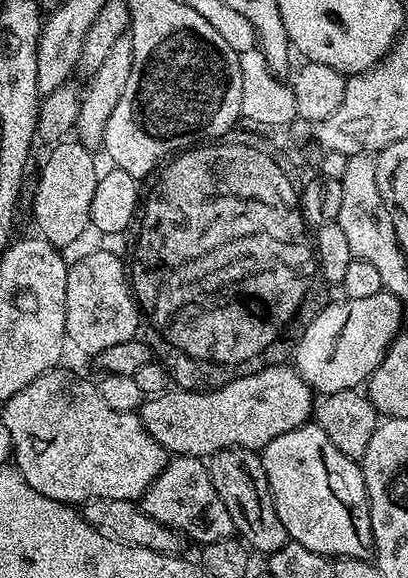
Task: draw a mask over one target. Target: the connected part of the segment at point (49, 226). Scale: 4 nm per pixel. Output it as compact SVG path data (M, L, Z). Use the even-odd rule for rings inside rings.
M59 141L47 151L50 152L42 163L42 172L38 175L38 185L34 189L34 223L38 226L37 234L41 238L46 239L53 247L67 249L90 227L92 197L96 194L100 167L94 164L95 152L77 141Z

